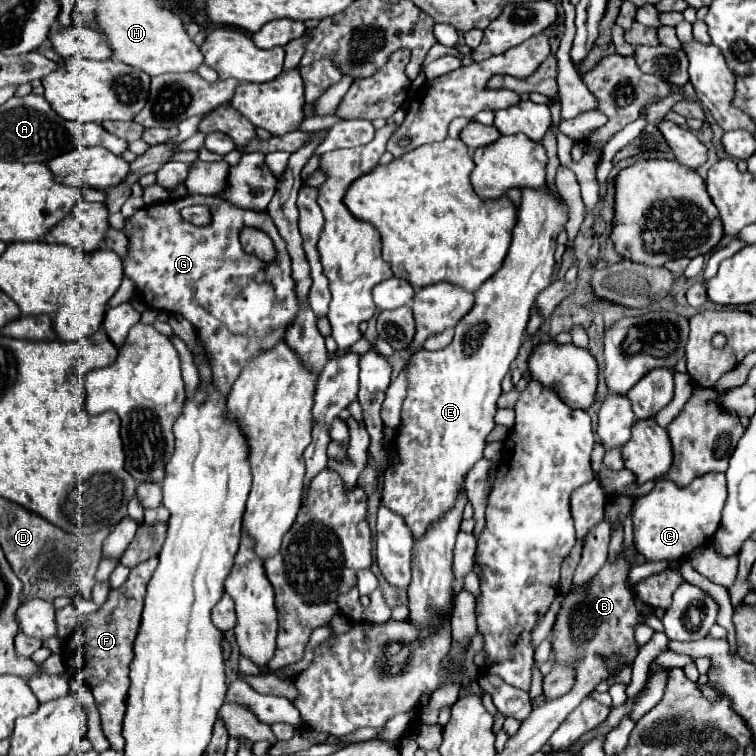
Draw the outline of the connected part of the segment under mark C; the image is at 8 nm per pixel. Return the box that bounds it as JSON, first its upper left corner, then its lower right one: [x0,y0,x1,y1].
[632,473,726,561]

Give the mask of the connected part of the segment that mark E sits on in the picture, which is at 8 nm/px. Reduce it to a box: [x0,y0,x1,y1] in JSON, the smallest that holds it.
[382,189,568,539]

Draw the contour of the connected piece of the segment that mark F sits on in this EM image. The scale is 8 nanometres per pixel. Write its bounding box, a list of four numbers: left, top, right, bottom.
[67,557,158,751]

